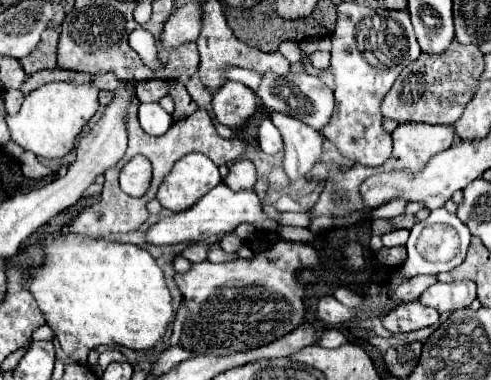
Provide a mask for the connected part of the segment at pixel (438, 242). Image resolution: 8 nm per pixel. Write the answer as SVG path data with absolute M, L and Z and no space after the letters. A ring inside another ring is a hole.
M445 208L433 210L429 214L429 218L417 222L411 228L411 236L405 244L407 260L397 270L397 274L393 274L393 278L415 278L419 274L435 274L437 276L441 272L453 270L457 264L463 262L467 248L469 248L469 240L471 240L469 228L455 214L449 214ZM427 232L429 232L429 236L427 236ZM421 238L423 238L423 242L421 242ZM431 242L435 242L435 244L431 244Z

